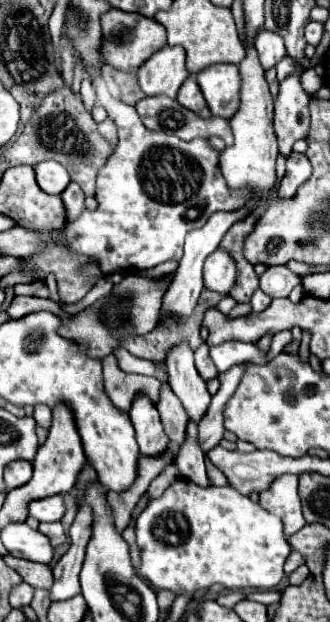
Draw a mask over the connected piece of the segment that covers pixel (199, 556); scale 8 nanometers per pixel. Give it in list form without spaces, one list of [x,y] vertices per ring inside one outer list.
[[[176,479],[166,491],[162,497],[158,499],[152,499],[148,503],[148,507],[144,507],[144,511],[140,513],[138,521],[136,521],[136,543],[140,547],[140,553],[142,553],[142,567],[140,567],[140,573],[146,575],[150,579],[150,583],[156,587],[156,589],[168,589],[176,595],[192,595],[196,591],[202,591],[210,585],[224,585],[226,589],[272,589],[280,583],[280,579],[284,577],[284,561],[286,557],[290,555],[290,545],[288,545],[288,539],[284,535],[284,525],[280,523],[280,519],[276,519],[276,515],[264,511],[258,503],[250,501],[246,495],[240,495],[236,489],[232,487],[216,487],[216,485],[210,485],[210,487],[200,487],[196,483],[192,483],[190,479]]]

